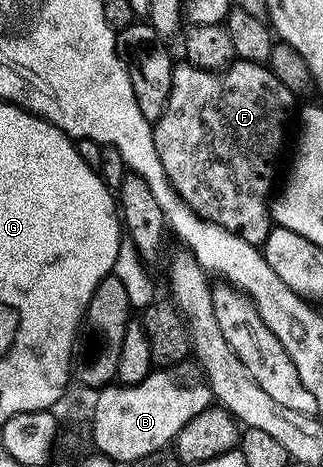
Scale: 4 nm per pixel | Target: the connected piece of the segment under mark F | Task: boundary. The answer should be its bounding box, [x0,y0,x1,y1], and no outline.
[153,59,297,245]

